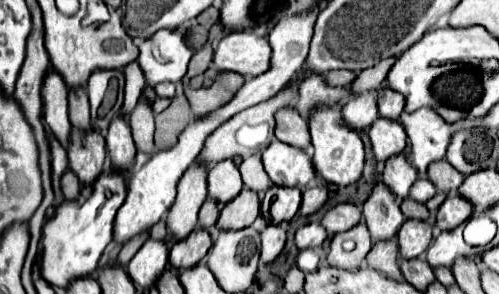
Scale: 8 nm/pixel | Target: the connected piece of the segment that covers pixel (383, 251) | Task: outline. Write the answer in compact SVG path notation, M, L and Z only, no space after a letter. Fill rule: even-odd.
M397 238L391 240L379 240L373 244L373 248L367 254L367 264L375 270L379 270L385 276L393 276L393 278L403 278L399 272L399 264L397 264L397 256L399 256L399 246L397 246Z

